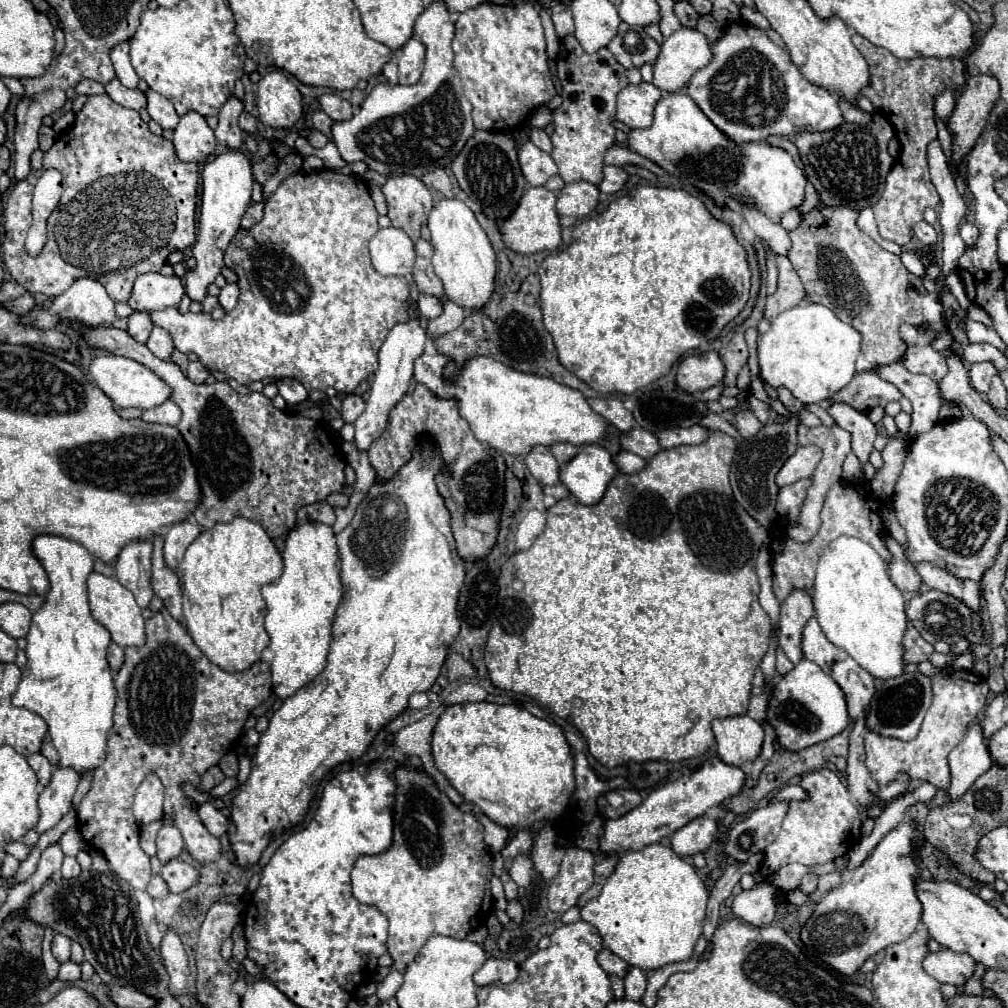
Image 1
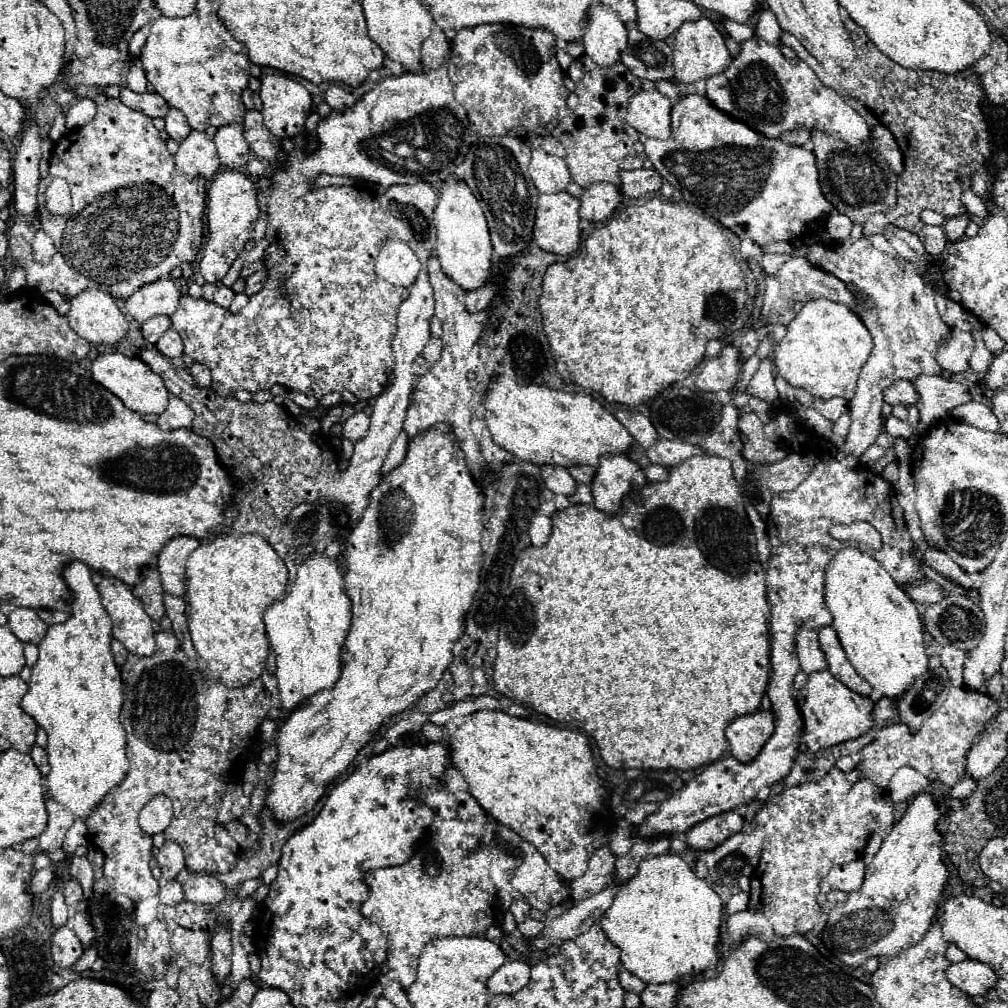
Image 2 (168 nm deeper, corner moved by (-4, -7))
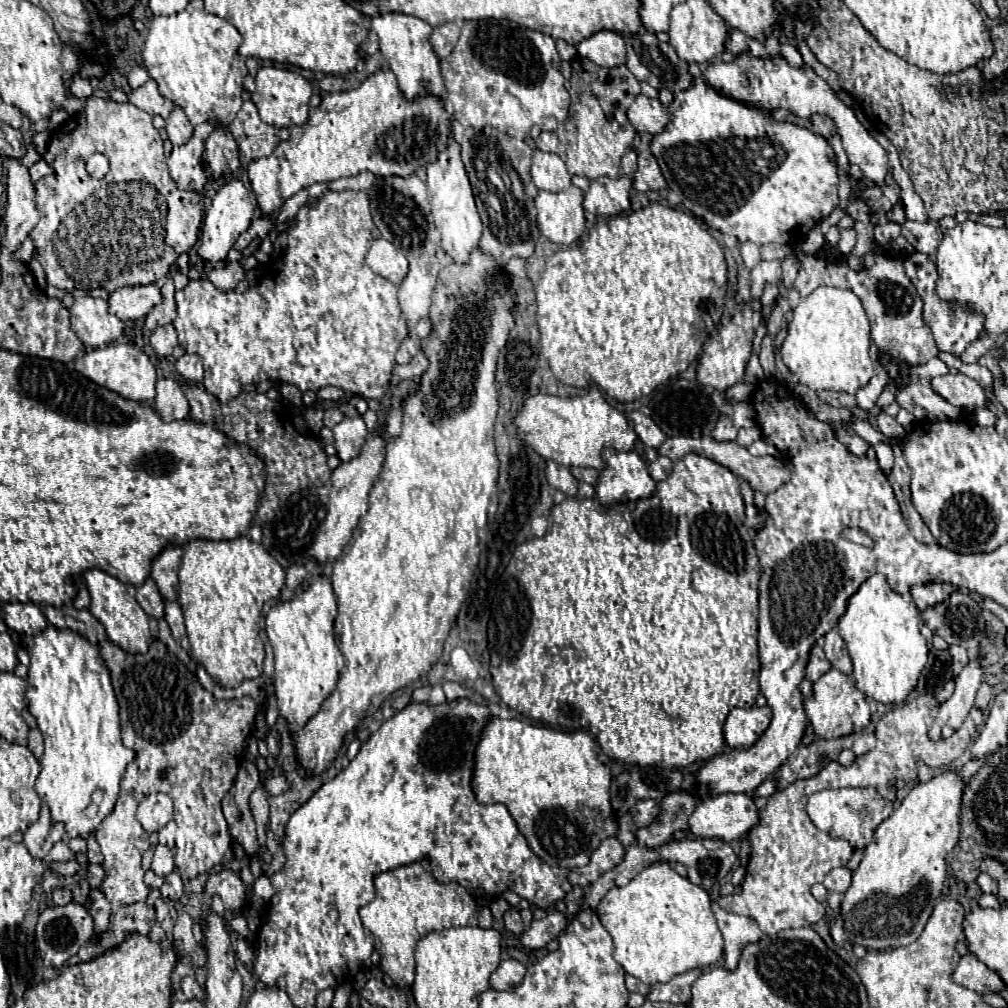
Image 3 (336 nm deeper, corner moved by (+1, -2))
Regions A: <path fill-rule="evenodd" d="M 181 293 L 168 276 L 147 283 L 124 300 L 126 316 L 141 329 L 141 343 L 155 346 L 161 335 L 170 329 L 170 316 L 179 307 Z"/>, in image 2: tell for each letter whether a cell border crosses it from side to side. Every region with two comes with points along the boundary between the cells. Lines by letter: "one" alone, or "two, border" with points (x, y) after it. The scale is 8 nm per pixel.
A: two, border (169, 317), (162, 314), (151, 316), (138, 326)

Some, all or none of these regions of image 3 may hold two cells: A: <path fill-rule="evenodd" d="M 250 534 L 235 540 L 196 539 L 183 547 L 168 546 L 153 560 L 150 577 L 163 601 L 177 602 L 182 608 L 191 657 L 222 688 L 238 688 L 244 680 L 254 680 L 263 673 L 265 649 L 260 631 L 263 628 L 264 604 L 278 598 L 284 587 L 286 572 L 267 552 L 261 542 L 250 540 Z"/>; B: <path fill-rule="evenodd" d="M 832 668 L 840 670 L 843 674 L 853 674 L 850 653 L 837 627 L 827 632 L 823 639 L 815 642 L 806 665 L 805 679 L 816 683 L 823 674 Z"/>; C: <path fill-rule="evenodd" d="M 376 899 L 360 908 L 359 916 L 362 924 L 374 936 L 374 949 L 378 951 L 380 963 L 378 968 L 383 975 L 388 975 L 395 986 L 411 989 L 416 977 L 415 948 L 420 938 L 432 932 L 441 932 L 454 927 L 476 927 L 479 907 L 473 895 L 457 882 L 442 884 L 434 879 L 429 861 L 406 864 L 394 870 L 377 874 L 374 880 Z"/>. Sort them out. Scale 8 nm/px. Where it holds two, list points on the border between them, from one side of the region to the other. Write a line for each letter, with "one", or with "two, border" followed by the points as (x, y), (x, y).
A: two, border (183, 547), (180, 563), (177, 568), (177, 601)
B: two, border (823, 639), (822, 651), (833, 667)
C: one

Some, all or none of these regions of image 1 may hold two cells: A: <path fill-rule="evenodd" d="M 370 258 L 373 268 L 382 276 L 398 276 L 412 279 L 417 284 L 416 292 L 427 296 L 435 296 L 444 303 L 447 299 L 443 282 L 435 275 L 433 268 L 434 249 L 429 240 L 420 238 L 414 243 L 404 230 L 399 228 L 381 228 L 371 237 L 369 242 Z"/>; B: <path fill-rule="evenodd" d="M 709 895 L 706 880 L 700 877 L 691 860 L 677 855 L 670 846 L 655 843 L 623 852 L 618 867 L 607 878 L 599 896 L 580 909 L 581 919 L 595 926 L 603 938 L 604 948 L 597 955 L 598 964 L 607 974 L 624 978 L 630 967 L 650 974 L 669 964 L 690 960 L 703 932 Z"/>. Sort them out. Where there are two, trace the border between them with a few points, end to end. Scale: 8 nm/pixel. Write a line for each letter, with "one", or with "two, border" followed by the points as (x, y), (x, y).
A: two, border (414, 243), (415, 258), (411, 268), (411, 276)
B: two, border (604, 947), (606, 946), (630, 966)

